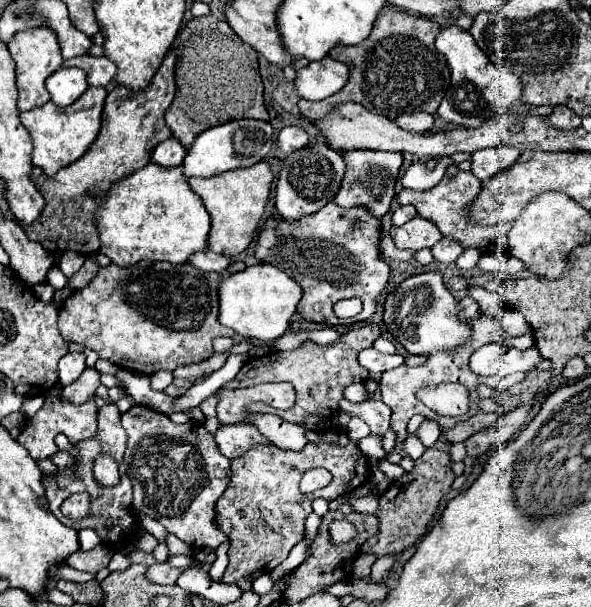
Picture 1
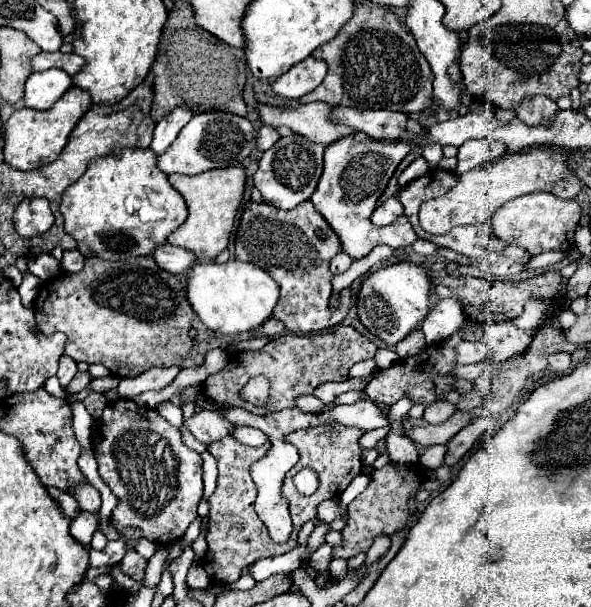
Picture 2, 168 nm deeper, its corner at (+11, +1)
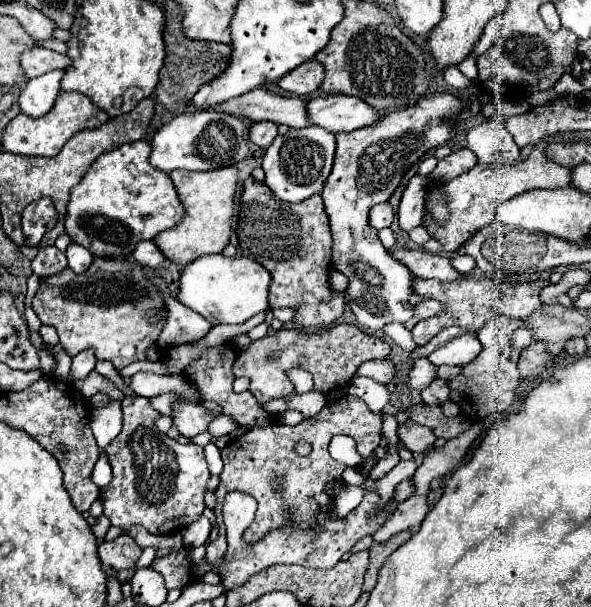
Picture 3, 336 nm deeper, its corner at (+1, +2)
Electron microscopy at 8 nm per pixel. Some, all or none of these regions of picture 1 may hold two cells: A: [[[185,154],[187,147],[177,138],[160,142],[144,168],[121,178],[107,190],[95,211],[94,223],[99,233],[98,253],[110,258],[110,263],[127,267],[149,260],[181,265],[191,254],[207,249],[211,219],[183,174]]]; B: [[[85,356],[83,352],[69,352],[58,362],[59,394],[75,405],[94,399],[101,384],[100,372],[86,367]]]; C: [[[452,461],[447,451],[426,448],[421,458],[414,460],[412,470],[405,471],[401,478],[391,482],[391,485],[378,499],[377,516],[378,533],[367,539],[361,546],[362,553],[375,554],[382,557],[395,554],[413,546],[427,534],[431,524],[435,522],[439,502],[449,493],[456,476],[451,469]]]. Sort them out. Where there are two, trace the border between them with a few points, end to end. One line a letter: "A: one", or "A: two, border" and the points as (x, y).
A: two, border (150, 161), (165, 166), (181, 165)
B: two, border (85, 366), (75, 379), (66, 385), (59, 386)
C: one

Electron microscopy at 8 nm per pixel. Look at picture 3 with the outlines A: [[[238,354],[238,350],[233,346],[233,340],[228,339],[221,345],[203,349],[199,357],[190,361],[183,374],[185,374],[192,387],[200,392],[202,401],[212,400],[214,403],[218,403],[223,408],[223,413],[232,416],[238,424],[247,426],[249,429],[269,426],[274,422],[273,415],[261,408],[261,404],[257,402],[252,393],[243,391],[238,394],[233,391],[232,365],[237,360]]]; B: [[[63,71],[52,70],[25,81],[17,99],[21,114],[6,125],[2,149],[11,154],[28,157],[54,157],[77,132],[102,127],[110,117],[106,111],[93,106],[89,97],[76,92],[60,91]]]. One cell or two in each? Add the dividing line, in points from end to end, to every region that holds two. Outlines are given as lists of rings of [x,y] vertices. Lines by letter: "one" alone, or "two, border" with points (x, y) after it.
A: one
B: two, border (61, 91), (45, 114), (32, 117), (21, 113)

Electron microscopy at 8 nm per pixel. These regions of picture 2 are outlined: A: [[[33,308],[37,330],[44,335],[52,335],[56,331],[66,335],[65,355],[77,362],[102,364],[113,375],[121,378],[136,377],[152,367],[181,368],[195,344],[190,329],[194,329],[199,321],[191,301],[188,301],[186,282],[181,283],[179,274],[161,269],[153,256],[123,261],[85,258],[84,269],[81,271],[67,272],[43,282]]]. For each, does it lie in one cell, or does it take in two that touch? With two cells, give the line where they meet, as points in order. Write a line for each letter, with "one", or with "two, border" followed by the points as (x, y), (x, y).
A: one

